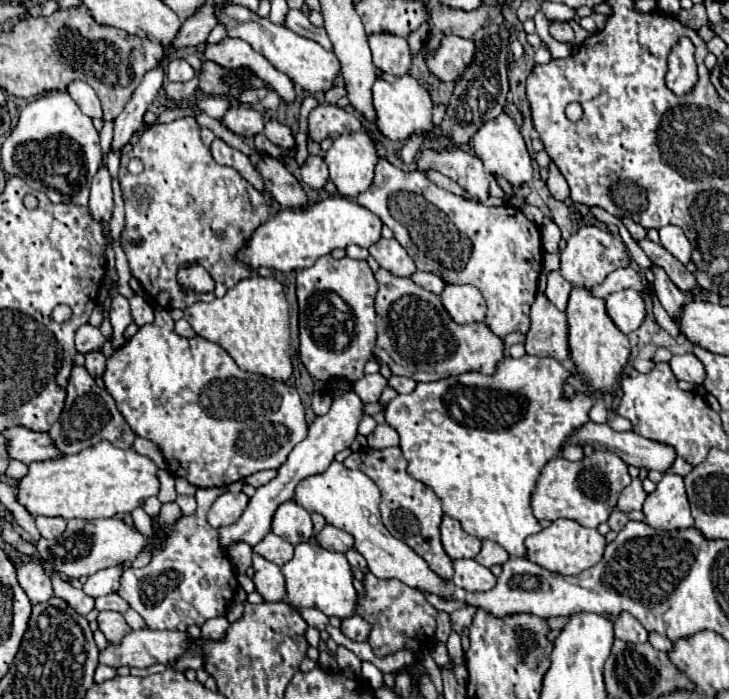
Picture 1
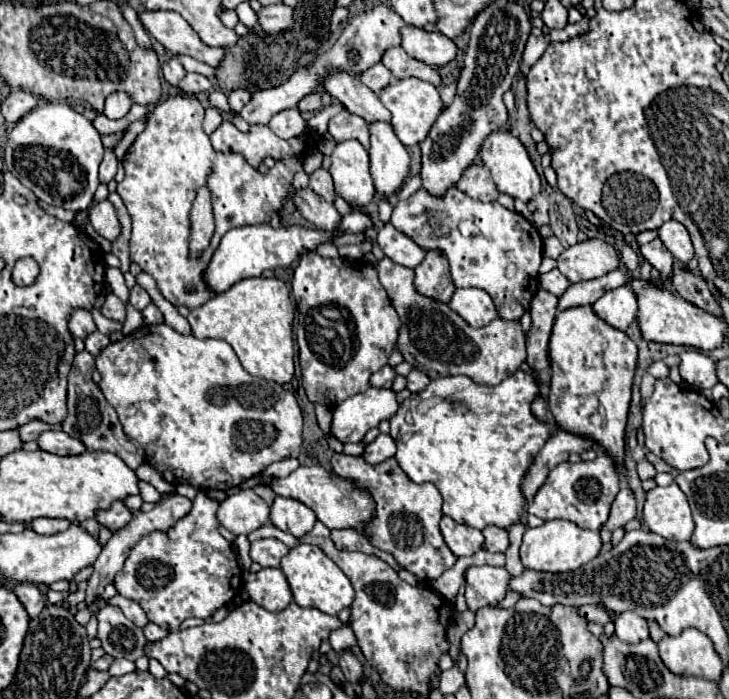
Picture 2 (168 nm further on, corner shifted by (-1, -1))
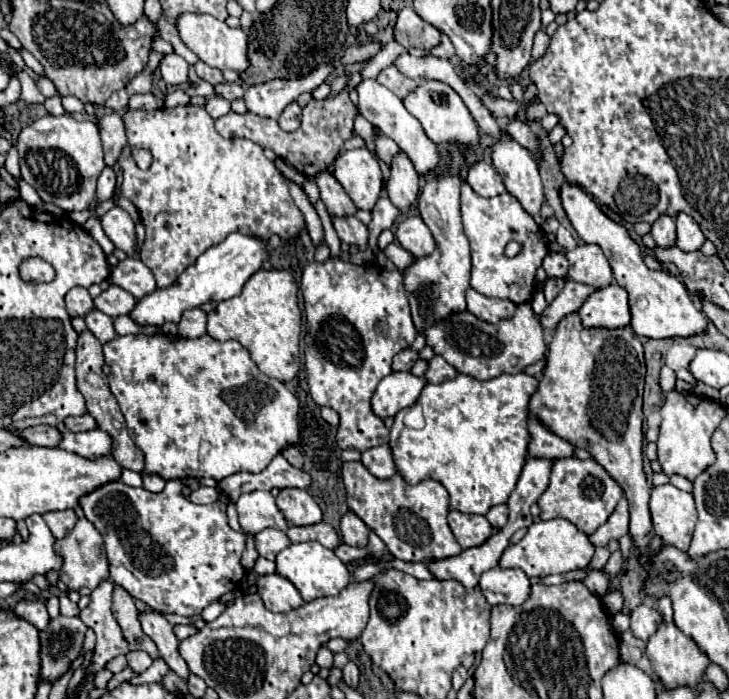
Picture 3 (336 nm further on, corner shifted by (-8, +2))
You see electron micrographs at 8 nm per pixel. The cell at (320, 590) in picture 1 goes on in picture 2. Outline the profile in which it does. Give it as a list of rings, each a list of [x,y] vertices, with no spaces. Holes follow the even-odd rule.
[[[299,545],[289,551],[281,559],[281,571],[285,573],[289,587],[293,591],[293,599],[299,607],[315,607],[327,615],[337,615],[341,609],[349,607],[353,603],[353,585],[349,577],[339,569],[335,561],[331,561],[319,547],[315,545]]]

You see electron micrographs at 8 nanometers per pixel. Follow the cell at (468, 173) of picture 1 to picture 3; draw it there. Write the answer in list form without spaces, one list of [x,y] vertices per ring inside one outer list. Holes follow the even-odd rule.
[[[476,162],[470,168],[466,182],[474,188],[474,192],[478,192],[480,196],[486,196],[486,198],[498,196],[498,194],[504,192],[502,178],[494,170],[494,166],[488,164],[488,162]]]

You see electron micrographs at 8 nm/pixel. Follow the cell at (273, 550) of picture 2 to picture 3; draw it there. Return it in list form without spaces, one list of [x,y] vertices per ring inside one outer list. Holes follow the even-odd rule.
[[[266,528],[258,534],[254,534],[254,546],[256,546],[258,554],[268,558],[268,560],[274,560],[276,554],[280,550],[284,550],[288,544],[290,544],[288,536],[282,530],[276,530],[276,528]]]

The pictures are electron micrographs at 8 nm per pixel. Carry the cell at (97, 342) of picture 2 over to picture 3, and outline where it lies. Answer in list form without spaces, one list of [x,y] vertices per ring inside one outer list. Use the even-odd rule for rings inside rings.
[[[92,308],[86,316],[86,326],[88,330],[92,330],[92,334],[104,344],[112,338],[116,338],[116,332],[114,332],[114,326],[112,326],[112,318],[106,316],[104,312],[98,312],[98,308]]]

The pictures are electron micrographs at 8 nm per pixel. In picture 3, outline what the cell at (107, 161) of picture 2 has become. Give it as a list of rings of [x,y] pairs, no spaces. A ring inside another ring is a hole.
[[[106,168],[100,178],[98,178],[98,186],[96,186],[96,200],[98,202],[106,202],[112,198],[114,194],[114,186],[116,186],[116,174],[112,168]]]

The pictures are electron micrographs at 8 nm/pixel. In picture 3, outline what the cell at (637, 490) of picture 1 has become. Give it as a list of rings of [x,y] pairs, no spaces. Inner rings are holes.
[[[622,498],[616,506],[616,510],[612,512],[612,516],[608,518],[606,524],[602,524],[594,534],[590,534],[590,542],[594,546],[606,546],[612,538],[618,540],[624,534],[628,534],[628,524],[630,524],[630,516],[628,516],[628,502],[626,498]]]

